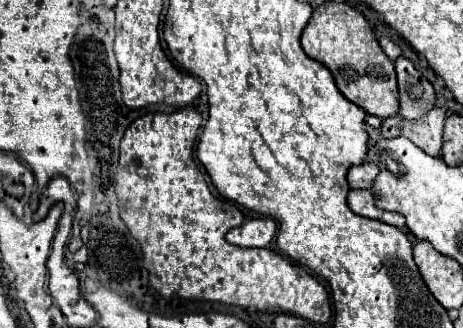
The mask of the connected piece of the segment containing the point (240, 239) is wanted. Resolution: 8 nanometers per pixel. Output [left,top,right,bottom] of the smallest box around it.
[226,217,276,247]

